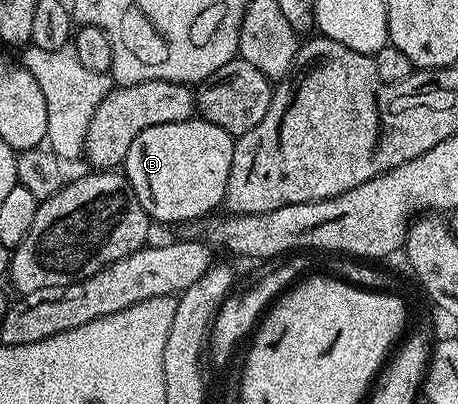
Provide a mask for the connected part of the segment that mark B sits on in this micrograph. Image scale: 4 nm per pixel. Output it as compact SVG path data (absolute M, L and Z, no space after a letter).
M198 117L169 125L153 125L145 129L145 133L137 133L133 145L129 145L125 174L137 201L141 201L154 222L155 219L159 223L187 223L190 219L199 221L210 216L214 212L211 210L226 200L234 148L235 139L229 132Z

